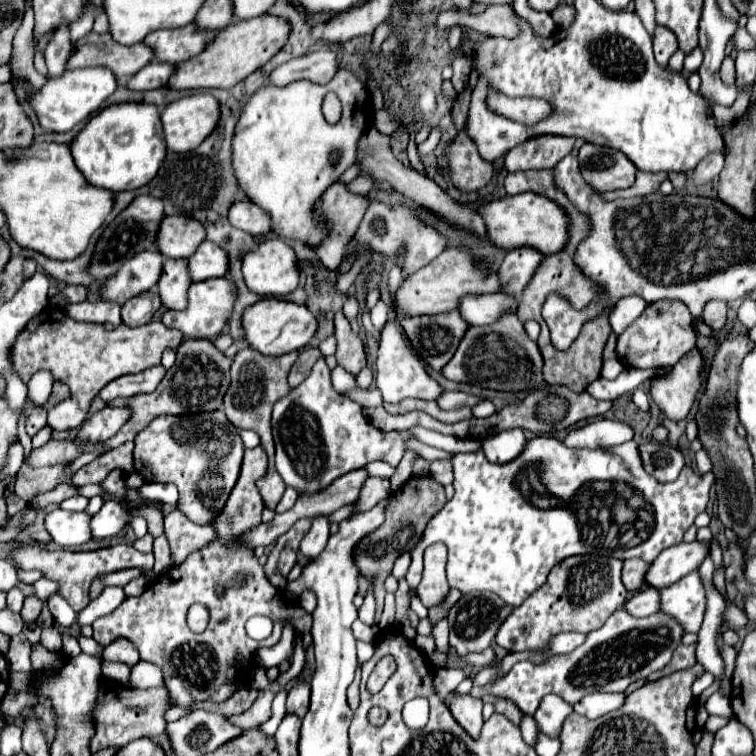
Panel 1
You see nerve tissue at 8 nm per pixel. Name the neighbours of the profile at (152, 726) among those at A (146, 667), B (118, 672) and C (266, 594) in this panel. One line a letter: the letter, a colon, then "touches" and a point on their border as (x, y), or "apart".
A: touches (147, 688)
B: touches (116, 682)
C: touches (169, 693)

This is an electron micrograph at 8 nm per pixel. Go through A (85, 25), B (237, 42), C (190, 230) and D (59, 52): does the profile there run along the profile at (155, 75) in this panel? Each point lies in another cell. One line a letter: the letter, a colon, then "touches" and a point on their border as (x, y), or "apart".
A: apart
B: touches (171, 75)
C: apart
D: apart

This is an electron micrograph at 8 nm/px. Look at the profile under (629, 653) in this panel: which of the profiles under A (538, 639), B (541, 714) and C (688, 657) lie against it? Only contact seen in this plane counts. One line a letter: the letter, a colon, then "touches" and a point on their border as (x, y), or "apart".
A: touches (605, 621)
B: touches (553, 694)
C: touches (667, 663)

